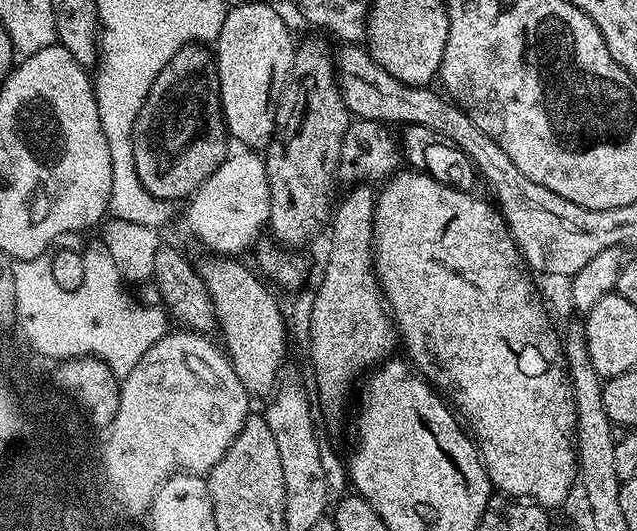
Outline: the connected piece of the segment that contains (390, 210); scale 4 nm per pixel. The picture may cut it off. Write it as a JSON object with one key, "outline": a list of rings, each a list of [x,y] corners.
{"outline":[[[405,170],[399,175],[389,176],[391,179],[383,185],[382,191],[380,187],[377,192],[374,205],[374,274],[378,276],[379,288],[396,324],[401,346],[402,343],[406,346],[405,358],[413,364],[421,378],[437,388],[439,392],[444,393],[445,398],[452,404],[453,410],[464,420],[478,448],[478,453],[482,456],[486,478],[490,480],[491,488],[495,492],[512,499],[536,503],[547,509],[561,508],[570,491],[575,489],[576,480],[579,478],[574,440],[577,413],[570,374],[563,355],[563,344],[560,342],[559,332],[557,335],[552,329],[554,327],[548,325],[535,276],[527,267],[518,244],[510,235],[510,226],[506,223],[505,214],[493,202],[485,203],[484,200],[477,199],[477,194],[458,191],[454,187],[444,185],[424,171]]]}

